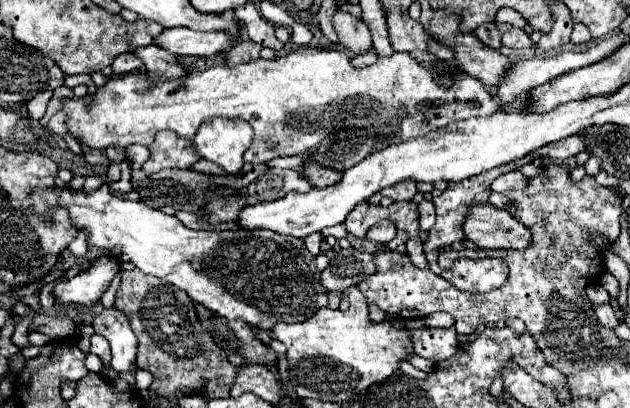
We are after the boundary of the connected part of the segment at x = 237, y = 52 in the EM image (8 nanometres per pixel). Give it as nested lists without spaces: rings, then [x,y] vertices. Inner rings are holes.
[[[240,40],[226,52],[226,64],[242,64],[242,62],[256,60],[260,48],[262,46],[252,40]]]

